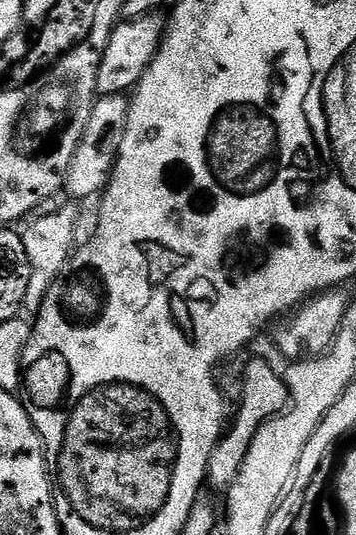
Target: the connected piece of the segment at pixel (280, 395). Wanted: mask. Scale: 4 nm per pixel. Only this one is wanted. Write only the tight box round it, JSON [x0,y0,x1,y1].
[207,361,288,487]

